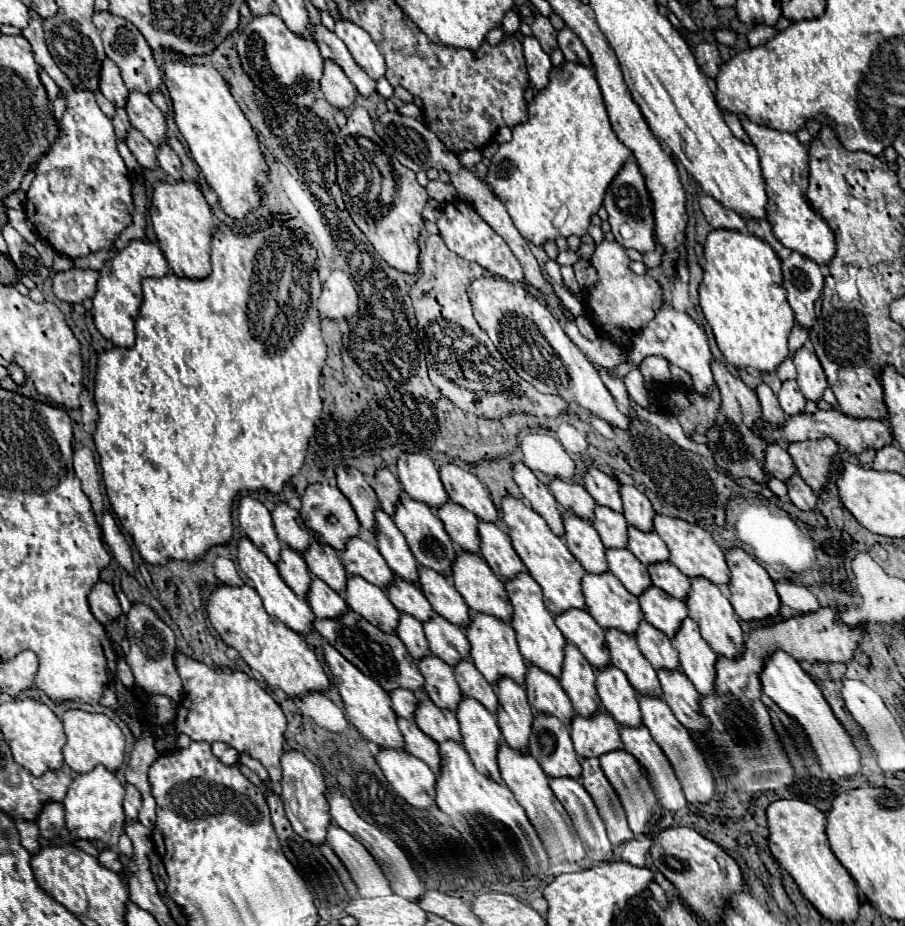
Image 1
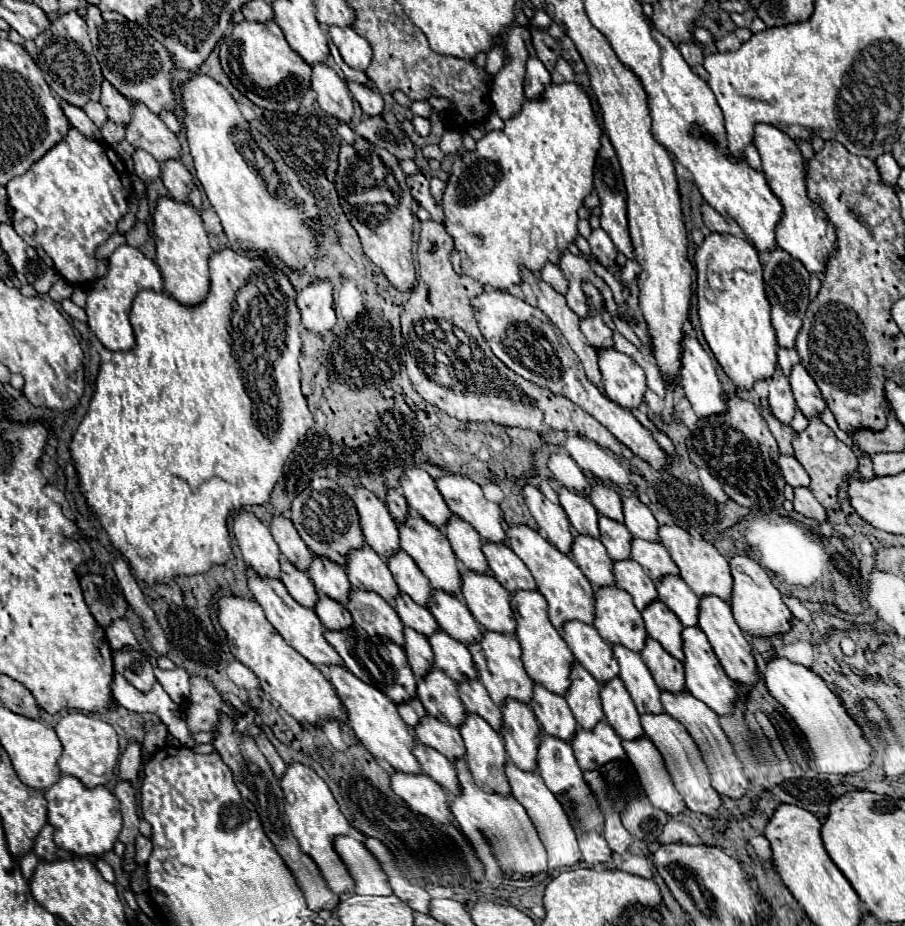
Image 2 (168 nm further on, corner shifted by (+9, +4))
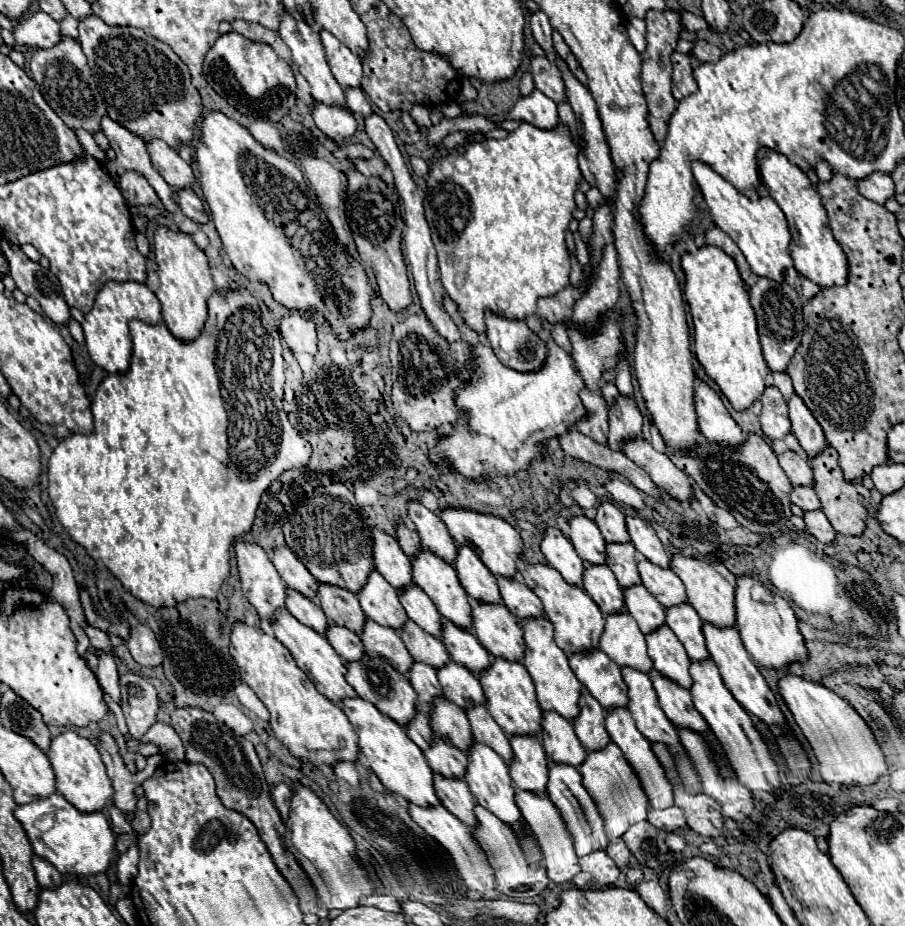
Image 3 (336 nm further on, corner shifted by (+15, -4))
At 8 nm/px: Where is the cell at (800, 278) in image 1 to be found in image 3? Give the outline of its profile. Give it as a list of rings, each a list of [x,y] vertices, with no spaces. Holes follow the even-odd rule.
[[[758,278],[756,284],[752,284],[750,288],[750,304],[756,312],[762,354],[770,372],[786,372],[796,348],[800,346],[800,338],[804,332],[802,302],[798,298],[798,292],[788,284],[778,284],[774,280]]]

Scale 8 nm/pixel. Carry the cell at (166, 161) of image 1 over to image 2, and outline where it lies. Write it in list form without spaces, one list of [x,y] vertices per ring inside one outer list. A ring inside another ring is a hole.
[[[170,158],[162,162],[162,182],[174,200],[188,200],[188,192],[192,186],[192,174],[184,168],[180,160]]]

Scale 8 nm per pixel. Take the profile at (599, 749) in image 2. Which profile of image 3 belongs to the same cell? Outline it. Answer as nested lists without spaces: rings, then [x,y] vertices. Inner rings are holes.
[[[610,742],[604,750],[588,752],[584,764],[578,766],[578,772],[582,774],[584,788],[590,792],[590,796],[598,804],[598,810],[606,824],[608,838],[620,838],[632,824],[646,820],[646,814],[650,808],[648,798],[640,786],[638,776],[632,770],[632,766],[628,764],[622,750],[614,742]]]

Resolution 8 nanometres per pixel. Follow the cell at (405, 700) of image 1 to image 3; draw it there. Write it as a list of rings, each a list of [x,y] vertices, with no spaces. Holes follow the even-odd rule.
[[[416,712],[414,720],[406,726],[406,732],[408,736],[412,738],[414,744],[418,744],[422,750],[428,750],[432,746],[432,740],[434,740],[434,732],[430,728],[430,718],[422,712]]]

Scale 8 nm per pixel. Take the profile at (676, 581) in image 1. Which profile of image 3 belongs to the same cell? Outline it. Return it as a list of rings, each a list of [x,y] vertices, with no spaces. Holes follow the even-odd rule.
[[[678,604],[666,610],[666,626],[676,634],[676,638],[684,644],[688,656],[696,662],[708,660],[710,654],[704,644],[702,620],[690,604]]]

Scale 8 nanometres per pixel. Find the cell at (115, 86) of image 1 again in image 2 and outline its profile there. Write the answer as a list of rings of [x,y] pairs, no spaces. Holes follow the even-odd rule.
[[[108,80],[102,82],[102,98],[100,98],[100,104],[104,106],[108,118],[114,120],[116,124],[122,124],[124,126],[130,120],[130,112],[132,112],[130,102]]]

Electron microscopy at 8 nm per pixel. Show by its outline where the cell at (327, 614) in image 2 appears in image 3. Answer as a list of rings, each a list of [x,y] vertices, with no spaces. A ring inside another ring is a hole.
[[[330,624],[328,632],[326,632],[326,638],[332,644],[332,648],[346,662],[358,662],[364,656],[364,644],[362,644],[362,640],[354,632],[350,632],[348,628],[344,628],[344,626]]]

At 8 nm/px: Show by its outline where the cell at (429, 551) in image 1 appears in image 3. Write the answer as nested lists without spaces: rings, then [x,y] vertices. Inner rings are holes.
[[[424,548],[412,558],[412,568],[414,584],[432,598],[438,612],[458,628],[468,628],[468,632],[472,632],[470,598],[458,582],[456,570]]]

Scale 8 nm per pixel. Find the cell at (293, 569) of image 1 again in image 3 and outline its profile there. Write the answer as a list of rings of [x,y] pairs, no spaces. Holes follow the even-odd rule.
[[[292,588],[286,590],[286,608],[298,622],[316,630],[318,634],[324,634],[328,630],[328,618],[324,616],[322,608]]]

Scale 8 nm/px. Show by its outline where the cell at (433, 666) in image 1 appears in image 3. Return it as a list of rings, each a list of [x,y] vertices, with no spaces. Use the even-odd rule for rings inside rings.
[[[446,698],[434,700],[434,712],[430,714],[432,730],[438,738],[456,744],[464,754],[468,754],[468,744],[472,744],[472,730],[466,718],[466,712]]]

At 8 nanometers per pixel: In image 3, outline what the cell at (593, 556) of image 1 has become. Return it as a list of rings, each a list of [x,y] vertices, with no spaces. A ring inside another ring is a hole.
[[[586,564],[584,570],[584,590],[592,596],[604,616],[624,612],[624,594],[608,566]]]

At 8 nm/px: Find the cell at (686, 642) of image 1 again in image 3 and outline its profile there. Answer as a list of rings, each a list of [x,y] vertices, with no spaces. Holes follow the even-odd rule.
[[[712,660],[692,662],[690,674],[694,678],[694,686],[690,688],[694,706],[704,716],[704,720],[710,726],[710,730],[714,732],[714,736],[718,738],[718,742],[722,744],[724,754],[726,754],[726,758],[728,758],[728,762],[730,762],[736,778],[740,780],[740,784],[744,784],[748,790],[772,790],[772,788],[778,788],[780,786],[778,766],[772,760],[770,750],[764,744],[760,732],[754,728],[752,718],[734,700],[732,692],[726,688],[724,680],[720,678],[720,672],[718,672],[716,664]]]

